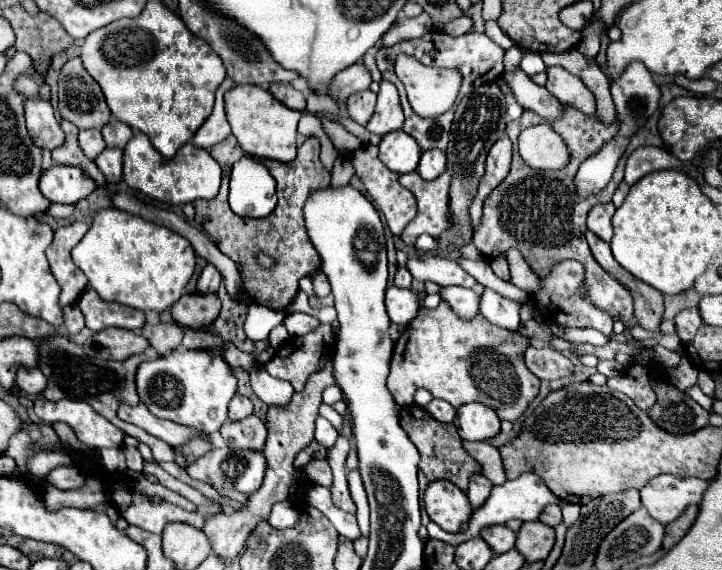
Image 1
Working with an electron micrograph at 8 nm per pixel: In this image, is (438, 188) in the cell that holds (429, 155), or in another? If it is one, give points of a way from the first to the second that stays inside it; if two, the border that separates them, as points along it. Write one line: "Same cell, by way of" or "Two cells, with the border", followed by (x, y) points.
Two cells, with the border (416, 171), (418, 171), (418, 174), (424, 180), (434, 180), (434, 178), (437, 178), (440, 174), (443, 174), (445, 171)

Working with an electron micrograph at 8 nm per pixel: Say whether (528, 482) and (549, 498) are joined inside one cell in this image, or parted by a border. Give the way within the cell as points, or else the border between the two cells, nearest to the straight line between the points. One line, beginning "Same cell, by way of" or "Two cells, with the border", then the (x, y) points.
Same cell, by way of (543, 497)

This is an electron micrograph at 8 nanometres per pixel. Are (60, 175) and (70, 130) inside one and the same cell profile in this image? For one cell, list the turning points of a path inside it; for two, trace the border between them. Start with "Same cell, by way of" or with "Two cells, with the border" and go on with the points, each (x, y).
Two cells, with the border (55, 165), (75, 166), (80, 168), (82, 172), (85, 172), (88, 176), (92, 177), (92, 180), (94, 180), (94, 182), (97, 184), (97, 187)

